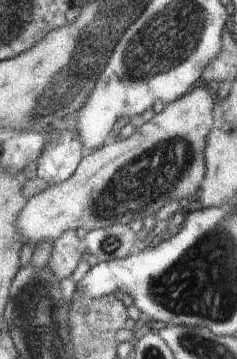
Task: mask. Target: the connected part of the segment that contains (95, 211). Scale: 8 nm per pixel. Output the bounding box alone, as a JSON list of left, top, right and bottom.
[18,86,215,242]

